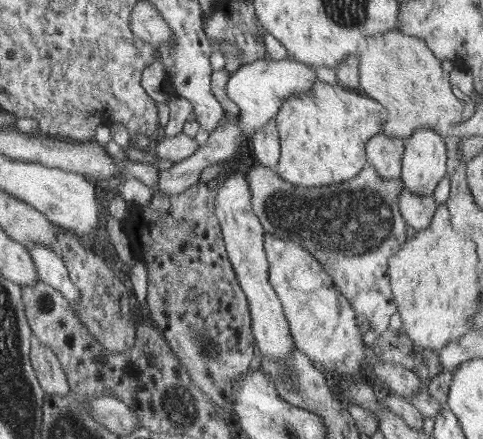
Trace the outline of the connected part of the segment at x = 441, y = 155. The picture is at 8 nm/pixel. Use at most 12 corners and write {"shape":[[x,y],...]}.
{"shape":[[432,128],[405,141],[406,189],[432,194],[446,174],[446,146]]}

